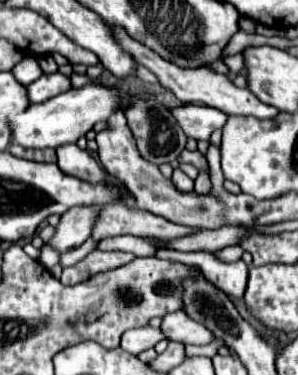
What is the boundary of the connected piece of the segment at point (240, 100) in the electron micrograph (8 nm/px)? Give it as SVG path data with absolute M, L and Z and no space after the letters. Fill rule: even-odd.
M112 27L114 37L118 39L118 43L122 45L124 51L128 51L138 63L142 63L144 67L148 67L162 83L162 87L170 89L182 103L198 103L198 105L208 105L214 109L224 111L226 115L252 115L258 119L274 119L274 115L278 115L280 111L262 103L250 89L238 89L226 75L222 73L214 73L210 69L180 69L174 63L168 63L166 59L158 57L154 51L150 51L148 47L144 47L142 43L134 41L132 37L128 37L128 33L122 27Z

